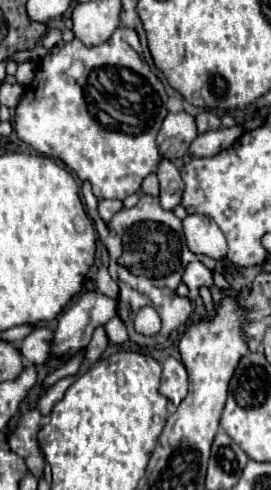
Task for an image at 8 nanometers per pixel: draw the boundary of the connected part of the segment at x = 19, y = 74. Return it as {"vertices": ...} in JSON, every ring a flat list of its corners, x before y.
{"vertices":[[22,62,22,64,18,64,18,70,16,70,16,82,20,84,20,86,28,86,32,80,34,80,34,64,32,62]]}

